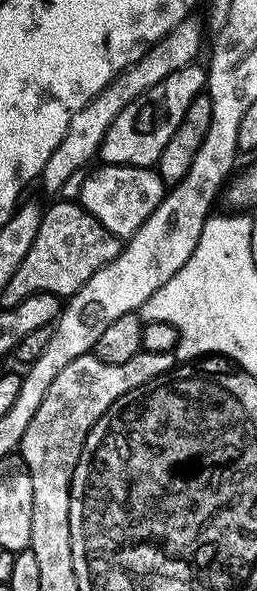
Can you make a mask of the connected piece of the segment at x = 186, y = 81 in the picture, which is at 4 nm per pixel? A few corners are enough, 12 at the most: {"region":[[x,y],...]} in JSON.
{"region":[[193,62],[134,98],[106,164],[156,168],[208,74]]}

